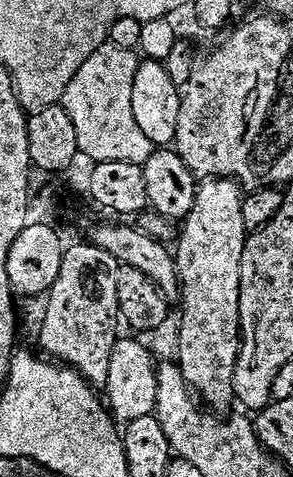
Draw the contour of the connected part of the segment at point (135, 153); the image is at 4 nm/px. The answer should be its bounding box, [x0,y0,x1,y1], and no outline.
[60,41,156,165]

